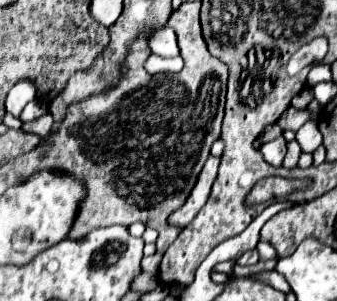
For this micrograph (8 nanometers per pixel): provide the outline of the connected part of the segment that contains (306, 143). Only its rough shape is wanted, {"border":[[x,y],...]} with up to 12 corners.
{"border":[[317,119],[297,131],[297,143],[313,153],[321,145]]}

